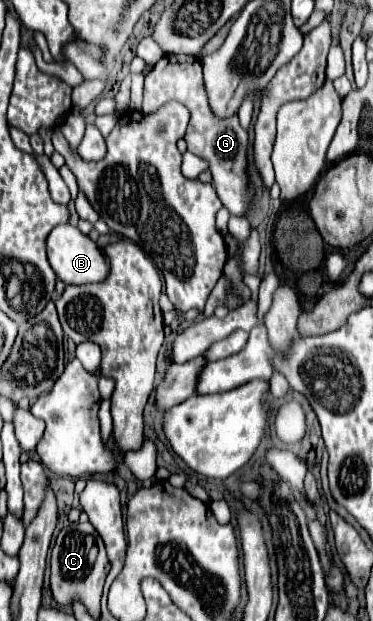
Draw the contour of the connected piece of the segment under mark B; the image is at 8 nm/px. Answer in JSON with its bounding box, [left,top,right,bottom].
[47,224,109,284]

